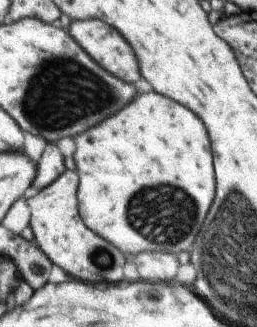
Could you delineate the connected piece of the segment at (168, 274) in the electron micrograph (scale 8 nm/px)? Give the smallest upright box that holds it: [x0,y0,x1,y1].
[129,252,179,283]

